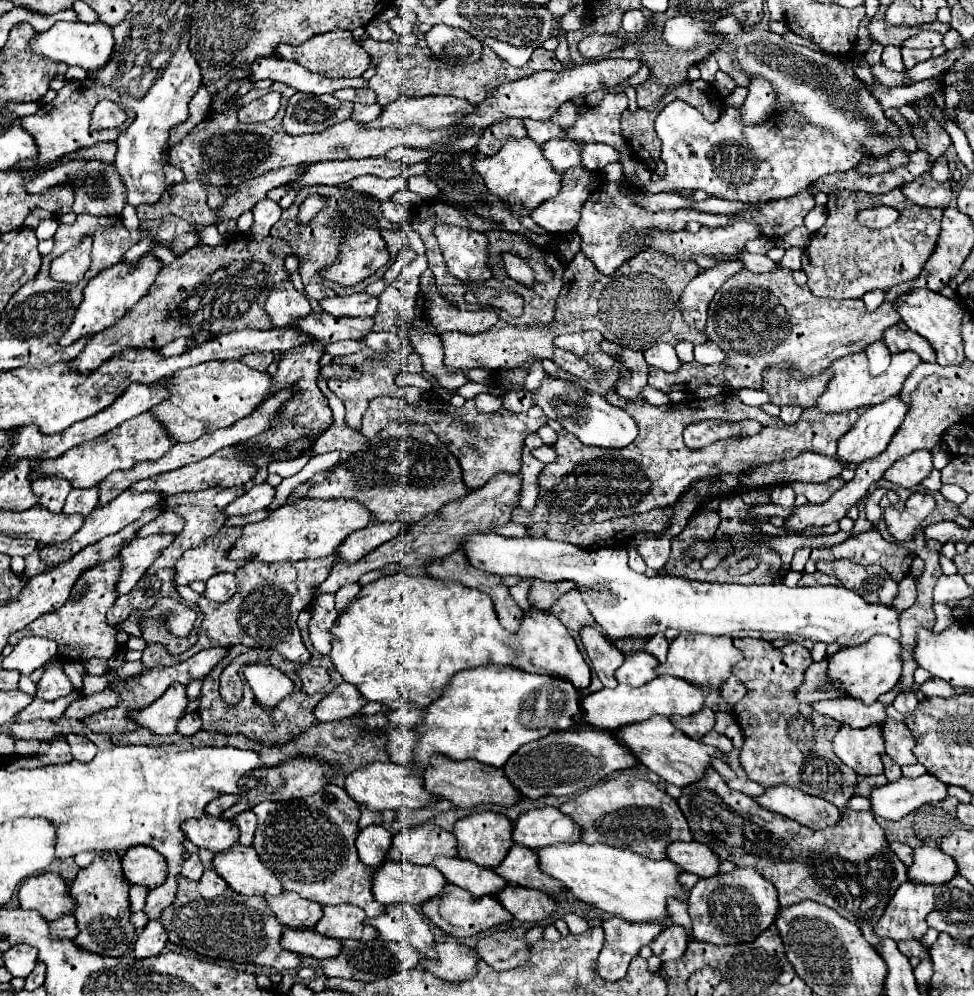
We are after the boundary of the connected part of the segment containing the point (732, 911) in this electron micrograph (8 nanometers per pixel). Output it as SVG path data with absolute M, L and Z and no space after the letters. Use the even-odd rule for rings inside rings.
M737 866L733 872L723 872L713 878L701 878L689 892L689 914L693 920L693 938L711 944L739 944L755 940L763 930L767 930L779 912L777 890L769 880L765 880L757 870Z

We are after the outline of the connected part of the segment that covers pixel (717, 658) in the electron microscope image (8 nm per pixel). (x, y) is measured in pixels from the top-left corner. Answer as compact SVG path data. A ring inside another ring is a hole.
M681 632L669 646L667 662L657 666L659 674L669 674L677 678L685 678L697 684L709 684L715 690L723 680L727 680L731 666L741 660L741 652L733 646L731 636L709 636L709 634L689 634Z

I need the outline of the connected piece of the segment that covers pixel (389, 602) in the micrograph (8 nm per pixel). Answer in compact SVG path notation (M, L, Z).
M397 572L361 586L357 598L339 614L329 632L333 636L333 650L329 656L343 680L357 686L365 700L377 700L397 710L429 706L441 696L457 672L487 664L509 664L529 672L543 670L573 682L575 688L587 688L591 680L587 662L583 660L573 636L557 616L547 610L529 608L529 612L521 618L519 632L507 632L499 624L493 600L489 600L485 592L433 576L409 576L405 572Z

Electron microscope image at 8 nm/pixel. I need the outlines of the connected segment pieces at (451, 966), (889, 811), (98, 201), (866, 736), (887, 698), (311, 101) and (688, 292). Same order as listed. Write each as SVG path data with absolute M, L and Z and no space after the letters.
M441 942L435 946L435 952L437 952L437 960L429 960L421 952L417 952L417 954L421 956L421 968L429 970L437 978L465 980L465 978L473 976L473 972L477 970L479 956L473 948L469 948L465 944Z
M923 774L919 778L899 778L881 788L873 788L869 802L875 816L885 820L901 820L915 808L943 800L945 796L947 784L941 784L941 780L931 774Z
M97 160L91 162L81 162L77 164L59 164L53 168L53 172L45 172L33 182L29 182L29 192L45 192L51 186L57 186L61 182L73 182L75 186L75 204L73 212L75 214L93 214L93 216L119 216L123 206L125 206L125 186L121 184L121 178L117 176L113 164L99 164Z
M877 724L859 730L841 726L833 738L833 750L839 760L859 776L883 774L881 752L885 748L881 740L881 726Z
M919 527L913 540L901 543L903 547L905 545L905 547L913 554L921 556L921 558L925 560L925 569L923 574L917 579L917 600L915 600L915 603L911 608L903 610L903 612L901 612L901 616L899 616L899 626L902 634L900 640L903 644L903 676L901 676L899 684L897 684L893 690L889 690L887 694L883 694L883 696L879 698L883 704L891 704L891 702L893 702L893 698L897 696L897 692L899 692L901 688L907 688L907 686L911 686L911 684L913 684L913 672L917 670L917 662L913 662L913 660L915 660L915 658L913 658L913 650L916 644L917 629L927 628L927 630L931 630L933 628L933 624L935 624L935 612L933 612L933 590L935 582L937 582L937 578L942 575L942 570L940 568L939 553L928 551L925 547L926 542L927 538L924 536L923 528Z
M297 92L291 96L283 128L293 136L321 132L339 120L349 120L353 112L351 102L343 102L333 94L305 94Z
M729 260L729 262L719 262L717 268L705 270L697 278L689 282L681 296L681 310L683 318L687 320L689 326L695 326L699 330L705 330L705 318L707 318L707 308L709 302L713 300L715 292L723 286L723 282L741 272L745 264L741 260Z

